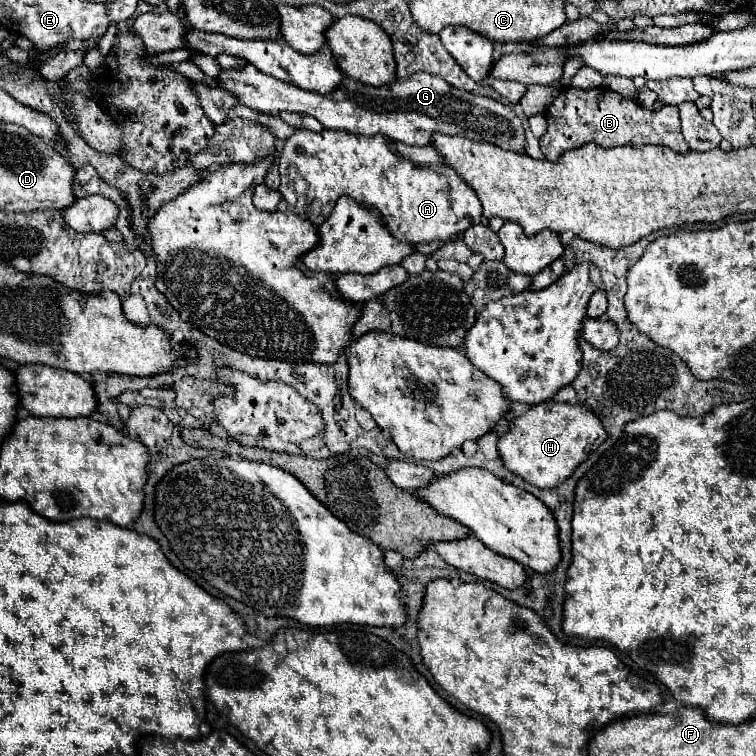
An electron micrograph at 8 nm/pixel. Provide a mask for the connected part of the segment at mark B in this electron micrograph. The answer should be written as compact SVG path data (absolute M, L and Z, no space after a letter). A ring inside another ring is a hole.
M568 87L560 91L558 97L546 109L546 121L548 121L548 133L540 139L540 145L544 157L550 161L556 161L562 153L590 141L604 147L644 143L644 145L670 147L680 153L686 153L690 149L682 137L677 106L667 104L657 112L649 111L640 107L638 101L624 99L620 93L614 93L608 87L594 87L594 89ZM668 133L676 133L678 139L664 139L664 135Z

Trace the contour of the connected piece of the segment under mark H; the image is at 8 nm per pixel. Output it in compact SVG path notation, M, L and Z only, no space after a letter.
M544 401L530 407L528 413L516 417L510 429L498 439L498 453L508 471L522 477L526 483L540 489L554 487L568 479L576 465L580 465L606 439L600 419L584 405Z

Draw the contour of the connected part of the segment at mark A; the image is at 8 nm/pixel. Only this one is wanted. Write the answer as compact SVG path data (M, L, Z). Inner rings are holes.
M296 129L284 143L280 155L280 193L288 205L314 227L326 221L334 203L342 197L354 197L356 203L376 209L388 231L412 245L450 241L468 227L478 225L482 217L480 199L468 185L452 173L450 167L416 167L400 153L388 137L360 137L346 131L314 133Z

